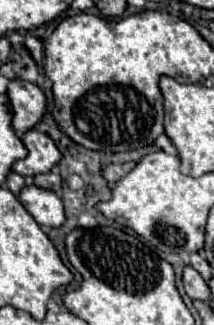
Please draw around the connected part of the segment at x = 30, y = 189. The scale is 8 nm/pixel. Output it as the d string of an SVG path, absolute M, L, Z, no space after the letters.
M29 183L19 193L19 201L35 217L35 221L41 227L53 229L53 227L61 227L67 221L63 201L53 191L47 191L47 189L41 189L41 187Z

